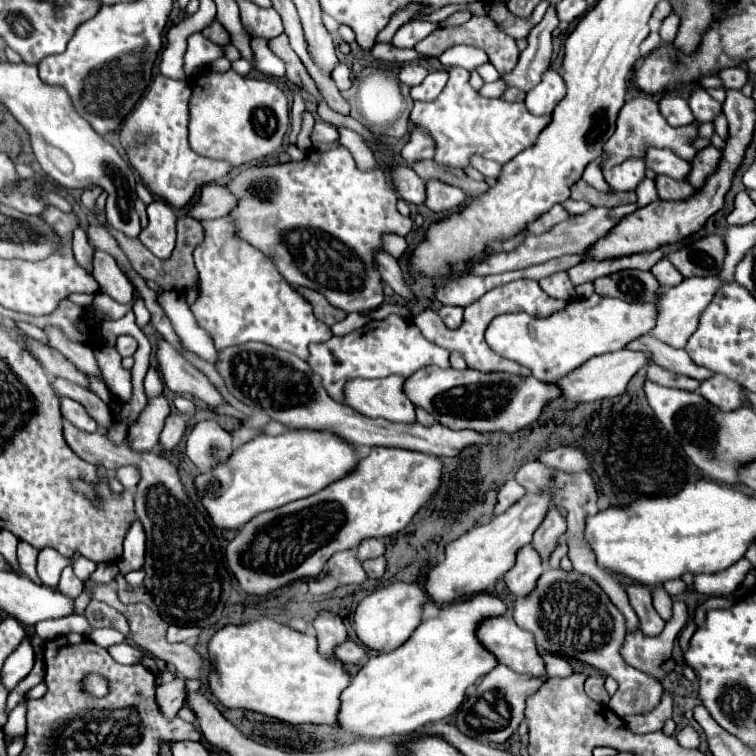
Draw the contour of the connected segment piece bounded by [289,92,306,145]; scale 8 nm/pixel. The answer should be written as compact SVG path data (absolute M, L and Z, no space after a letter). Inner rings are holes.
M293 92L293 104L291 106L291 127L289 134L289 143L296 145L297 136L301 130L302 115L305 111L305 104L301 96L297 92Z

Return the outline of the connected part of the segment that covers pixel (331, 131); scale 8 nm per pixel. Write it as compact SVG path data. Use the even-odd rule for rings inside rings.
M318 121L314 125L314 133L312 133L312 141L322 141L322 143L334 143L338 141L340 135L338 135L338 129L330 123L324 123L324 121Z

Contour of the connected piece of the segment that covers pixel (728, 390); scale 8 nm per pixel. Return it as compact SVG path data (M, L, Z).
M712 375L710 379L704 379L698 391L716 407L722 407L722 411L738 409L744 403L742 385L726 375Z

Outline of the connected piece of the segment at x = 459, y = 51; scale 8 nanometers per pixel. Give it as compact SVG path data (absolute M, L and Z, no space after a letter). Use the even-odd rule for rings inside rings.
M454 45L450 47L450 51L444 51L440 55L440 63L444 67L464 67L468 71L484 65L488 59L486 59L486 53L476 49L476 47L468 47L468 45Z

